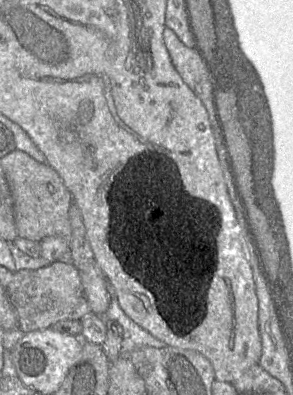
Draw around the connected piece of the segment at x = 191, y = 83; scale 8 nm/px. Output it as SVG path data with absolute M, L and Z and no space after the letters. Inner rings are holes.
M168 27L163 30L163 40L175 70L183 82L193 91L204 105L214 133L217 153L221 151L217 121L214 110L212 81L205 62L194 48L185 46Z

